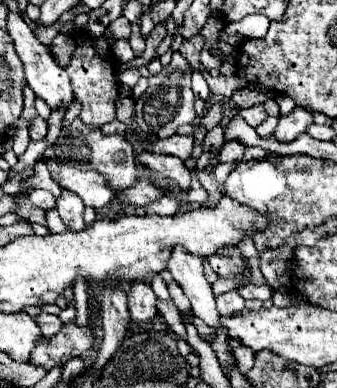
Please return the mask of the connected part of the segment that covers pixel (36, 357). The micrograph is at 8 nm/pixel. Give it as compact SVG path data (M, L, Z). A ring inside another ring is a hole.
M73 320L69 324L63 324L57 336L49 340L41 336L41 340L37 340L29 356L29 364L41 366L49 372L55 366L63 366L65 362L83 356L93 346L93 340L95 340L93 324L89 322L87 326L77 326Z

